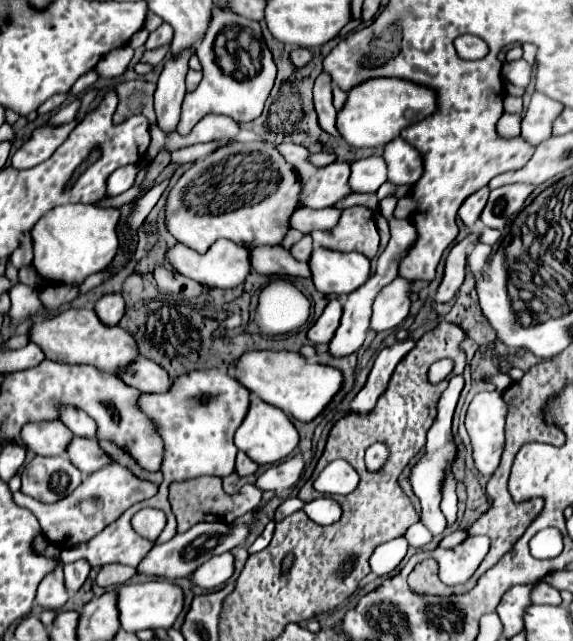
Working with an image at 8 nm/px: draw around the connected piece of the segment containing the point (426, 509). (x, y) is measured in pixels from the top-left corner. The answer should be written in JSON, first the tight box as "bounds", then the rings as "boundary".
{"bounds":[411,375,463,535],"boundary":[[[457,375],[449,381],[449,387],[445,389],[445,393],[441,395],[439,399],[439,405],[437,405],[437,419],[433,423],[433,427],[429,429],[427,433],[427,445],[425,445],[425,455],[423,459],[413,467],[411,471],[411,485],[413,485],[413,491],[415,495],[419,497],[421,501],[421,507],[423,507],[423,525],[427,529],[431,529],[433,535],[439,535],[447,521],[439,509],[439,501],[441,501],[441,481],[445,477],[445,469],[451,467],[451,461],[455,459],[455,443],[451,439],[451,419],[453,419],[453,411],[455,411],[455,405],[457,405],[457,399],[459,399],[459,393],[463,389],[463,377]]]}

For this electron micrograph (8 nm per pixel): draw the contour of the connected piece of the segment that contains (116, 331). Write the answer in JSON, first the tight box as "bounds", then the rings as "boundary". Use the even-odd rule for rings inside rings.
{"bounds":[29,309,137,373],"boundary":[[[65,309],[49,319],[33,323],[29,329],[29,341],[39,345],[47,359],[59,363],[87,363],[107,373],[117,373],[119,367],[137,359],[137,343],[131,333],[121,327],[107,327],[91,309]]]}

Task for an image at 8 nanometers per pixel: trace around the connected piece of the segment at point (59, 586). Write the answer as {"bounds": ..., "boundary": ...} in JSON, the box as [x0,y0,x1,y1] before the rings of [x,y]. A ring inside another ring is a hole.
{"bounds":[35,567,67,609],"boundary":[[[57,567],[51,575],[47,575],[37,589],[37,597],[35,597],[37,605],[45,607],[45,609],[61,609],[67,601],[67,591],[63,585],[63,569]]]}

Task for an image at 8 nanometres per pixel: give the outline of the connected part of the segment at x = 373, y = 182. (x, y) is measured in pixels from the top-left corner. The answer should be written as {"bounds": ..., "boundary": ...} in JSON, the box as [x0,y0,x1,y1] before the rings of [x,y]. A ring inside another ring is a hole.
{"bounds":[349,157,387,193],"boundary":[[[367,157],[351,163],[349,189],[355,193],[375,193],[387,181],[383,157]]]}

